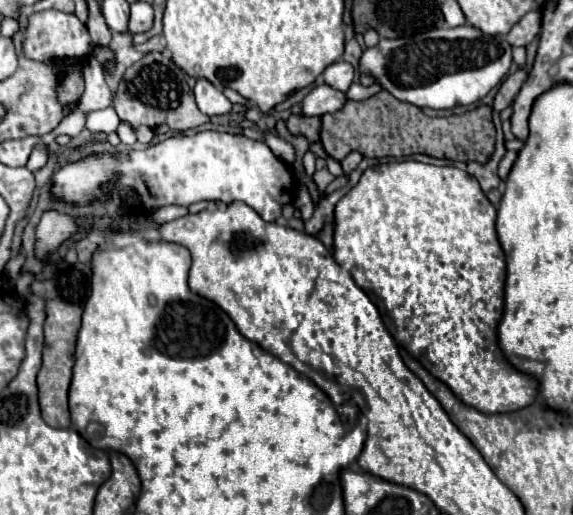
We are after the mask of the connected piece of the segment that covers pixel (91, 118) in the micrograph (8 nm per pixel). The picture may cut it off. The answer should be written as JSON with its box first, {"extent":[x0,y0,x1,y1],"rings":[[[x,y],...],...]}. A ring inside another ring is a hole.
{"extent":[85,106,121,134],"rings":[[[109,106],[109,108],[105,108],[105,110],[91,112],[91,114],[87,116],[85,128],[91,130],[91,132],[107,132],[107,134],[111,134],[111,132],[117,130],[119,122],[121,122],[121,120],[119,120],[115,108]]]}

